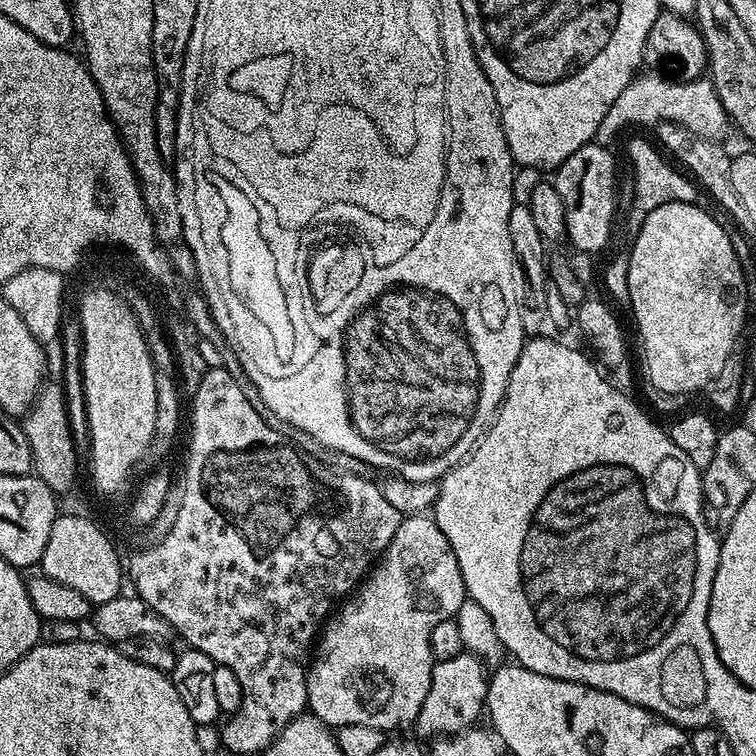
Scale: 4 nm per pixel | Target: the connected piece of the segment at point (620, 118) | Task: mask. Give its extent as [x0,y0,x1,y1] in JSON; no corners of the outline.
[594,74,730,146]

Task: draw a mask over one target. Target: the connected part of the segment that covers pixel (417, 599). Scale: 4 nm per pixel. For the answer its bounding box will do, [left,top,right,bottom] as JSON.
[308,514,466,734]

